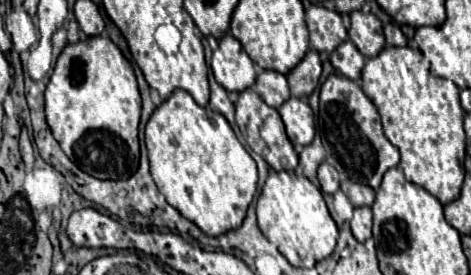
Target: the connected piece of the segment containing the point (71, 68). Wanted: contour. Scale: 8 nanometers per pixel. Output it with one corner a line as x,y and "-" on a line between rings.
92,36
78,44
68,44
62,50
50,76
50,82
46,86
46,120
64,154
80,170
98,180
128,180
138,170
140,162
140,110
142,100
134,70
110,38

